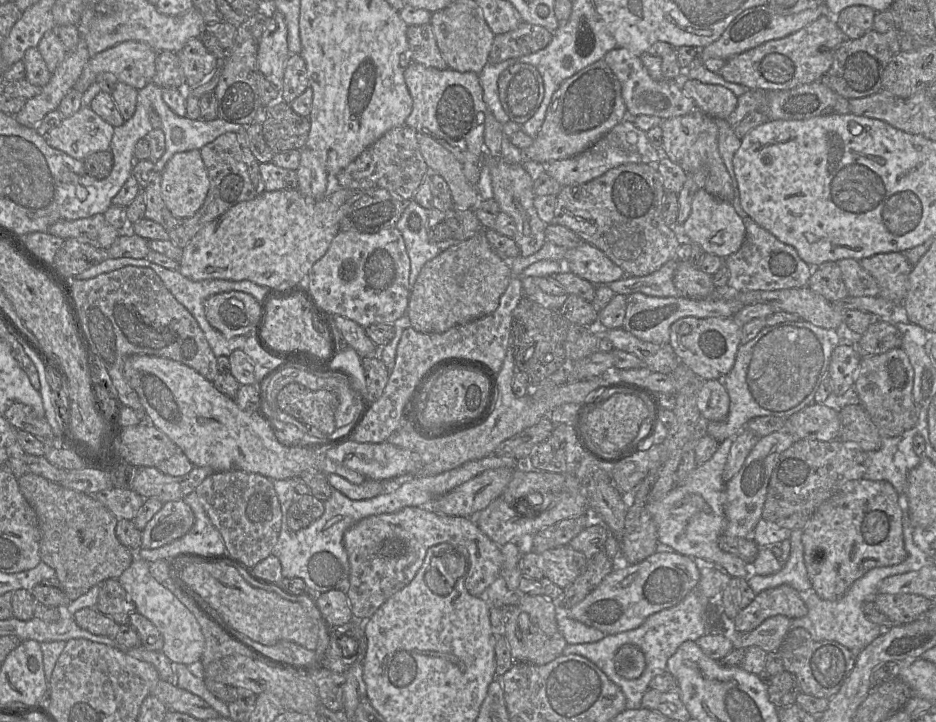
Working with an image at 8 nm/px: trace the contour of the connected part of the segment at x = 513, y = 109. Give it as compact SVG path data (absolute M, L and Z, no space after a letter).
M517 63L499 77L498 92L509 120L522 125L538 110L544 97L544 82L534 66Z

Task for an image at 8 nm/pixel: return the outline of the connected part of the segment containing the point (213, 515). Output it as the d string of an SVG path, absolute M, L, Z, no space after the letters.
M241 470L214 472L195 489L207 516L219 531L225 553L253 567L272 554L282 525L282 512L273 480Z

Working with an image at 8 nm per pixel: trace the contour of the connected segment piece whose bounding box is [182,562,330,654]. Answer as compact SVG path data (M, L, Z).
M228 562L189 565L183 570L182 578L235 632L264 645L292 641L325 654L330 640L330 628L316 605L315 596L309 593L290 594L280 584L254 587L246 581L247 577L240 567Z

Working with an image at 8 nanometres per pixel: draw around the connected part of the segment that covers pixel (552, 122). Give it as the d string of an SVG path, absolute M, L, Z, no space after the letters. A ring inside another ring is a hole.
M602 59L579 71L559 86L552 96L543 124L533 143L520 150L526 159L542 164L570 158L585 151L627 117L621 84Z

